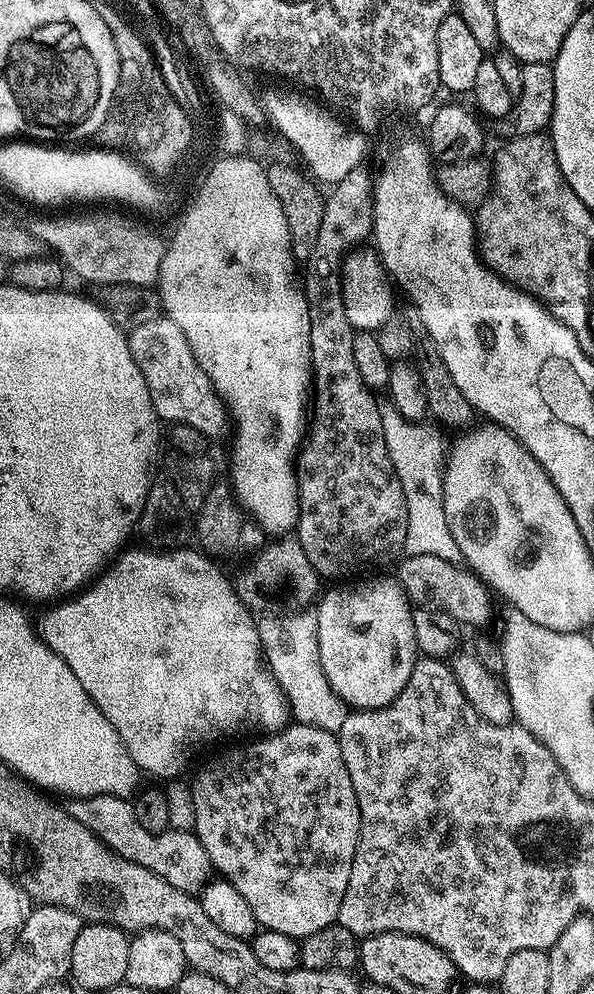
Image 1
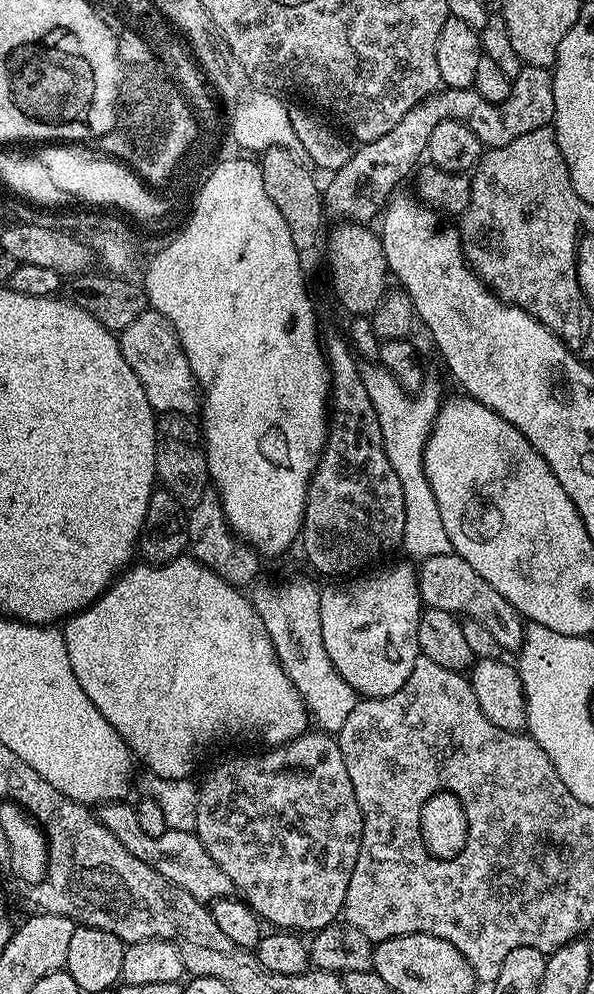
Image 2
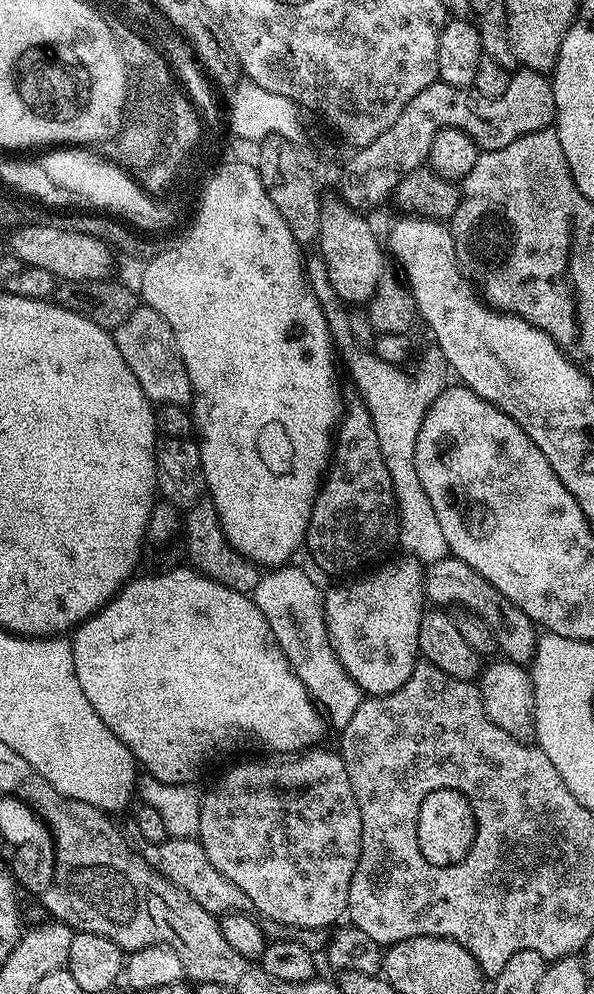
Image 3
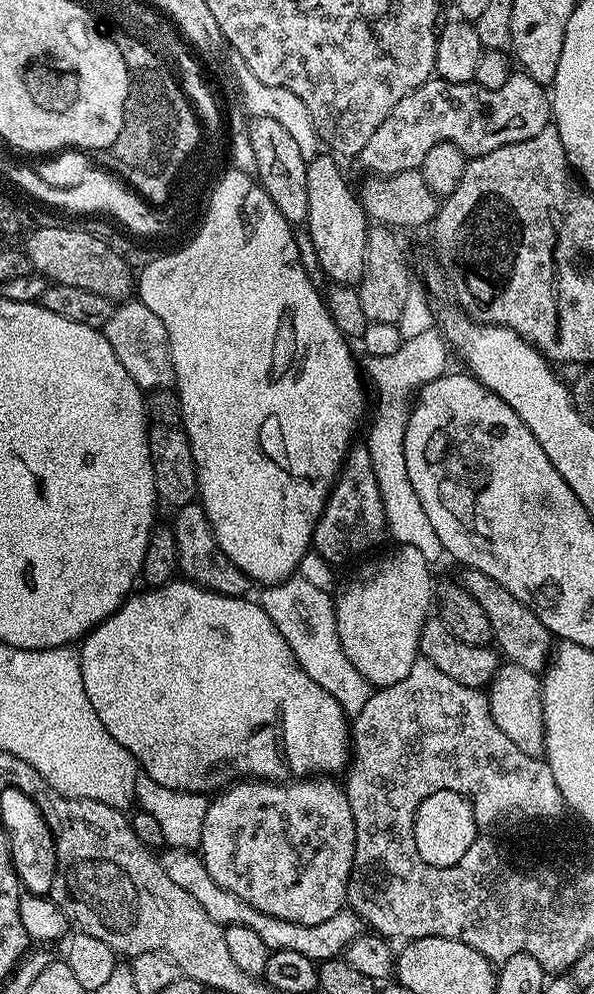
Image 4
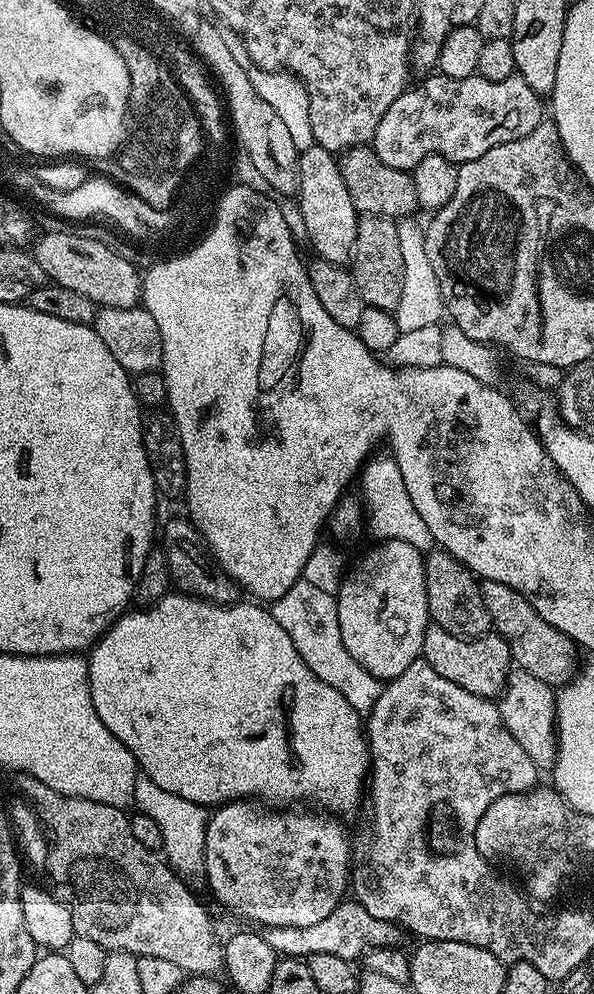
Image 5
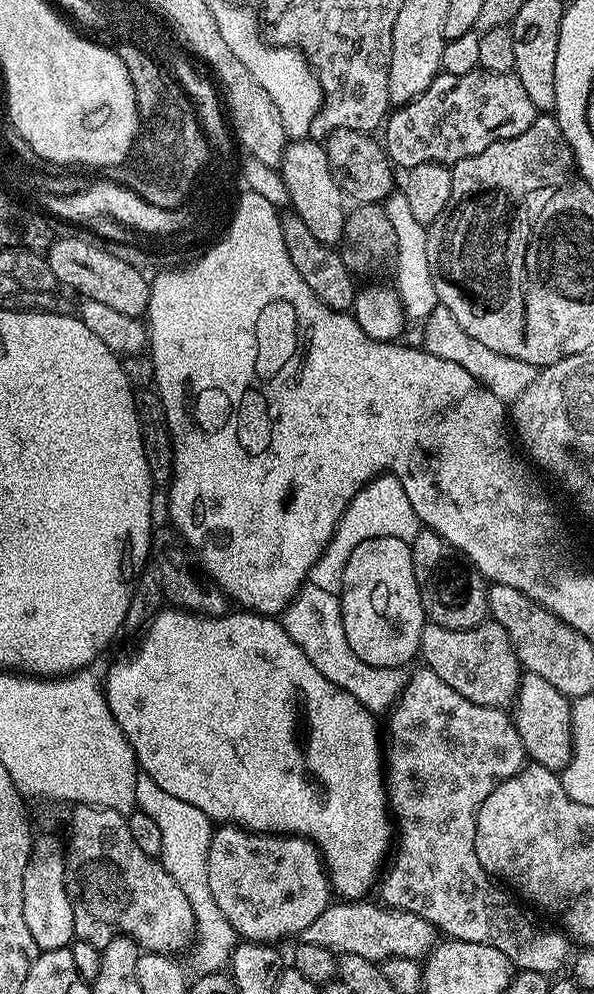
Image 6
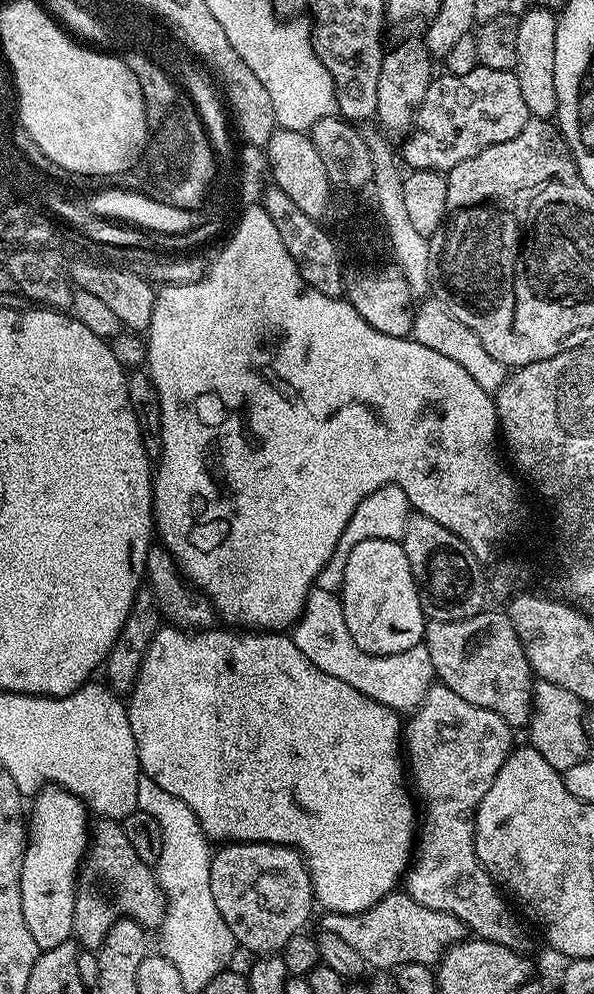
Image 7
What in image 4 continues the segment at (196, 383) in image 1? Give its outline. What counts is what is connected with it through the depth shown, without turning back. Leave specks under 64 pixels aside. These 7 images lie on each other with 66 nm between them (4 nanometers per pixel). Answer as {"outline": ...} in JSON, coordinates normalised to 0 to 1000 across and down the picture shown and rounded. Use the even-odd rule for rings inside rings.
{"outline":[[[217,301],[190,311],[189,318],[177,324],[172,333],[178,344],[185,344],[185,352],[192,352],[199,364],[205,364],[212,371],[212,376],[226,380],[237,392],[291,389],[296,377],[286,360],[283,333],[259,312],[236,305],[234,301]]]}

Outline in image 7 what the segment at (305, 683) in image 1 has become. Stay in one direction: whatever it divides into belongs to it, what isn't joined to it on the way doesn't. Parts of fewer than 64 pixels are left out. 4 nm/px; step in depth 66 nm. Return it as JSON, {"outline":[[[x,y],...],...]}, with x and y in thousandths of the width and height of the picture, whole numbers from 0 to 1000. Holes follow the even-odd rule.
{"outline":[[[527,591],[512,607],[512,616],[492,629],[488,639],[495,650],[502,650],[535,674],[576,682],[576,686],[616,698],[616,702],[630,702],[673,718],[705,712],[736,683],[724,654],[712,647],[655,660],[631,660],[628,656],[609,654],[603,646],[596,646],[589,634],[582,634],[577,603],[556,594]]]}

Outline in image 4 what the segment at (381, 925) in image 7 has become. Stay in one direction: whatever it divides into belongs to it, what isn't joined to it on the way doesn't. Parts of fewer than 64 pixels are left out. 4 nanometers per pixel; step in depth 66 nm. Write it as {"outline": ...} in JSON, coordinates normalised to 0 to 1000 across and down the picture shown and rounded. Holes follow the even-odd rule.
{"outline":[[[278,852],[268,858],[266,864],[273,875],[279,875],[286,887],[295,887],[305,895],[313,895],[340,915],[357,927],[372,932],[414,932],[434,940],[436,946],[451,953],[453,959],[468,956],[497,956],[500,960],[510,960],[513,964],[534,968],[549,966],[564,966],[577,959],[579,954],[596,944],[603,944],[614,937],[616,931],[606,925],[603,919],[594,918],[591,913],[581,912],[569,915],[569,920],[549,924],[549,928],[535,928],[529,932],[515,932],[502,928],[481,928],[481,924],[461,924],[455,920],[441,920],[441,915],[428,915],[421,907],[407,907],[401,899],[387,899],[387,895],[374,895],[343,870],[343,863],[335,856],[322,853],[286,853]]]}

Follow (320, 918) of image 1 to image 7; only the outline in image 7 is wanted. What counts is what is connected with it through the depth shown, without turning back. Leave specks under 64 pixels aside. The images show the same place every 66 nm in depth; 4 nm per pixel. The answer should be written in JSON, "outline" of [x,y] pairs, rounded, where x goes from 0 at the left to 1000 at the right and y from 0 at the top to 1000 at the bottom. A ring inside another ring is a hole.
{"outline":[[[384,847],[365,853],[370,854],[362,854],[354,871],[354,899],[360,899],[367,920],[374,920],[387,940],[406,955],[433,958],[429,961],[438,964],[470,959],[493,940],[513,933],[512,929],[524,924],[529,914],[525,884],[510,861],[497,853],[478,849]]]}

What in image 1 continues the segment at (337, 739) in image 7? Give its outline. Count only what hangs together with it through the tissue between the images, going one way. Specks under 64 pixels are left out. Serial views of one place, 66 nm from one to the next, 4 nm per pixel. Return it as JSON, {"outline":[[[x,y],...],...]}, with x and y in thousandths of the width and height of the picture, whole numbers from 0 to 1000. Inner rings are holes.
{"outline":[[[323,549],[291,551],[288,553],[251,553],[247,550],[217,550],[204,554],[192,569],[184,569],[146,589],[126,602],[109,603],[96,607],[74,620],[74,625],[66,625],[64,635],[81,649],[99,658],[104,666],[125,674],[125,682],[138,686],[138,694],[152,698],[152,702],[172,714],[172,718],[199,734],[205,746],[215,752],[219,763],[226,763],[237,778],[264,781],[274,787],[288,787],[305,780],[303,776],[316,769],[323,761],[323,753],[343,748],[348,744],[364,744],[369,740],[397,740],[402,736],[418,736],[423,732],[446,732],[451,738],[463,738],[473,732],[485,731],[488,717],[485,703],[478,701],[478,695],[468,690],[468,686],[458,681],[458,675],[451,673],[444,663],[444,653],[438,651],[438,630],[426,613],[404,604],[397,597],[396,587],[387,584],[370,571],[359,560],[332,553]]]}

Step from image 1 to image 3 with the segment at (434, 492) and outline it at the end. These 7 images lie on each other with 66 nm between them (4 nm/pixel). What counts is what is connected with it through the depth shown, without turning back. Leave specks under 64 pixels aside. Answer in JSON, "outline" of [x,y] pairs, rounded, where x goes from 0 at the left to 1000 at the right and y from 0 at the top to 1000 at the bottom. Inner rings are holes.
{"outline":[[[559,326],[552,335],[559,337],[571,361],[586,365],[586,374],[593,377],[601,392],[608,394],[601,395],[626,418],[630,437],[636,439],[636,449],[673,516],[672,550],[680,550],[678,554],[685,558],[699,559],[714,569],[729,567],[734,563],[746,563],[756,558],[751,537],[744,537],[744,529],[737,529],[737,521],[731,521],[731,509],[724,509],[724,501],[717,501],[717,493],[710,493],[710,487],[704,485],[704,475],[697,469],[697,449],[722,408],[756,385],[754,361],[741,350],[722,348],[714,359],[702,364],[700,371],[685,374],[685,369],[636,360],[625,349],[601,342],[589,332],[589,326]]]}

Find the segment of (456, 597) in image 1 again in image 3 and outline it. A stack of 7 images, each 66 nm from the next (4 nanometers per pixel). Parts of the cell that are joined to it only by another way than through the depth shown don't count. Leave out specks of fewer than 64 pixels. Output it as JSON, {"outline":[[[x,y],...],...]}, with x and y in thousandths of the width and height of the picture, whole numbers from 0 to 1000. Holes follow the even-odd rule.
{"outline":[[[756,557],[746,563],[734,563],[729,567],[719,568],[714,576],[714,598],[726,607],[727,604],[734,607],[729,609],[774,608],[768,610],[803,619],[830,636],[837,653],[845,657],[847,663],[887,669],[902,659],[906,636],[897,624],[877,612],[865,610],[865,606],[847,600],[825,585],[811,581],[805,573],[798,573],[771,560]]]}

